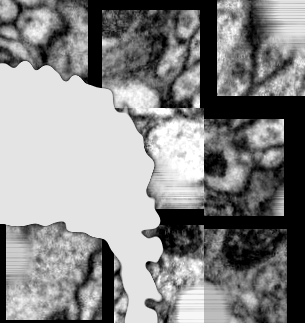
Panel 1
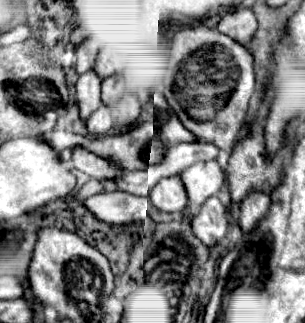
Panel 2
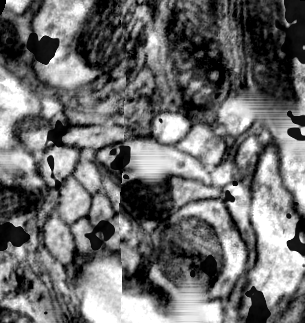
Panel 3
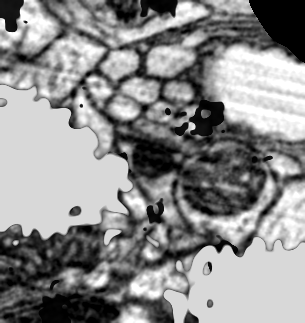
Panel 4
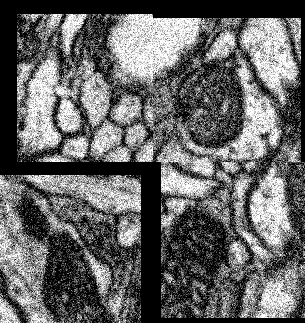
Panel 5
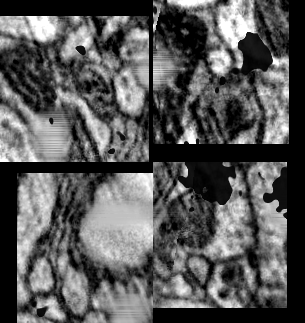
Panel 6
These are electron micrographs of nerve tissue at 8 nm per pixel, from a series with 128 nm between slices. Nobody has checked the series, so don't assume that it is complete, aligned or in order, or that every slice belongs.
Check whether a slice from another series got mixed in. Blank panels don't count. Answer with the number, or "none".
none

